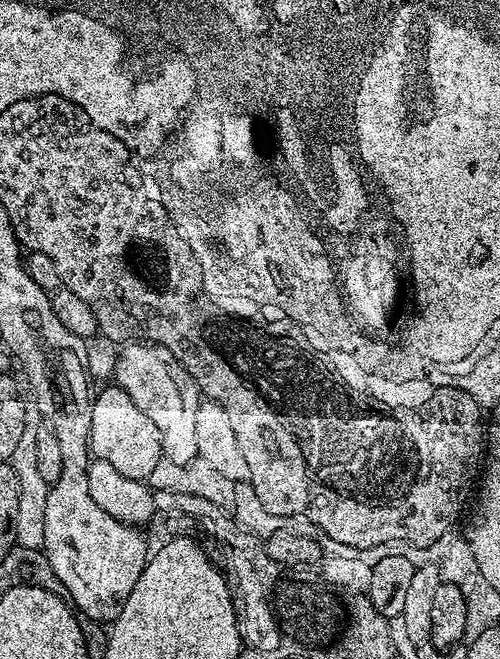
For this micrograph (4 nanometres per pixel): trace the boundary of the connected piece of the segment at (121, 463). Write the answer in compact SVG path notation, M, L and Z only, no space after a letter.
M119 386L104 388L95 393L92 401L92 417L90 418L90 452L102 462L110 462L118 474L126 478L147 481L154 474L154 466L163 457L162 438L158 434L158 426L134 406L130 394Z

